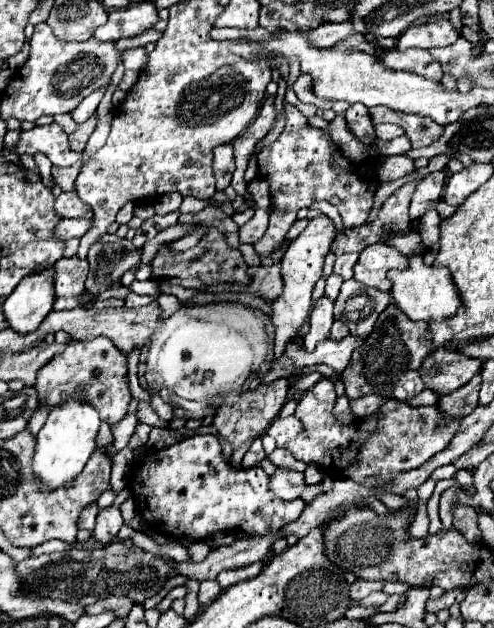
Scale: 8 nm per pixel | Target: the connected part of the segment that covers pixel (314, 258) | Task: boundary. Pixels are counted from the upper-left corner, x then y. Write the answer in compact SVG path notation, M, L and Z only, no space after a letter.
M319 214L309 222L309 226L303 230L303 234L289 244L283 260L281 260L281 278L283 278L283 294L273 302L273 326L275 326L275 356L283 354L283 346L292 341L295 336L293 330L299 330L305 322L307 310L311 308L311 292L317 284L317 280L323 274L323 262L329 252L331 242L337 236L337 228L333 220L325 214Z

